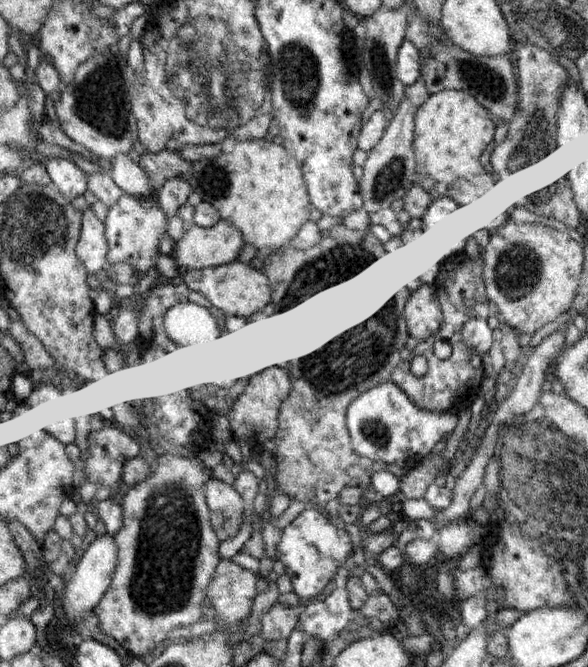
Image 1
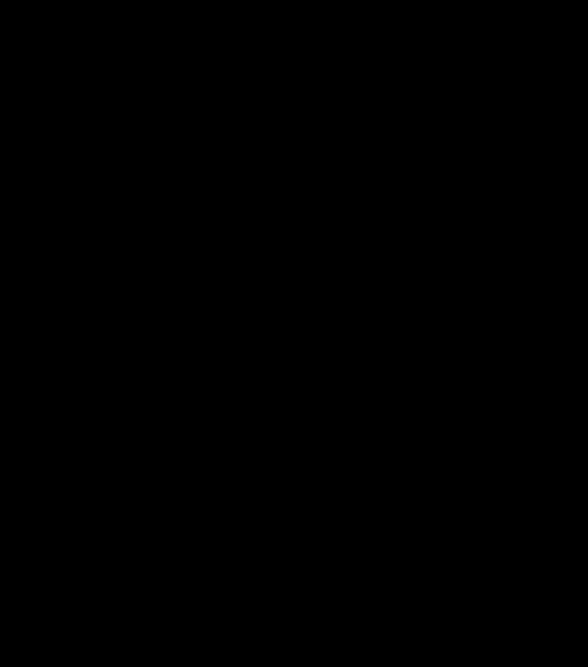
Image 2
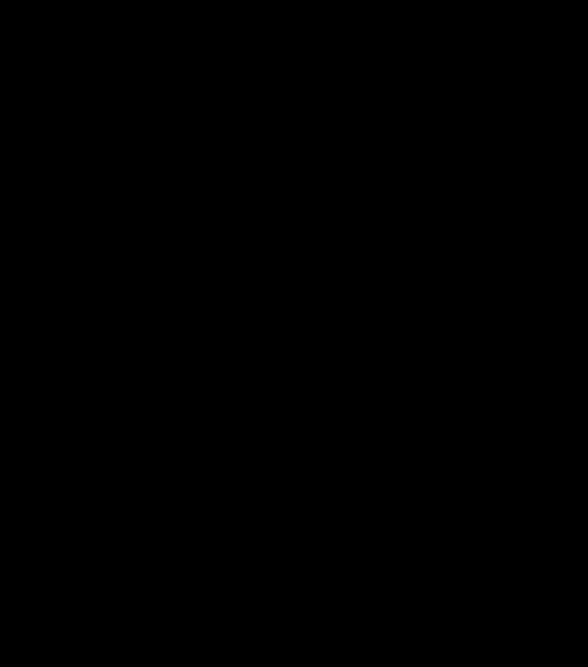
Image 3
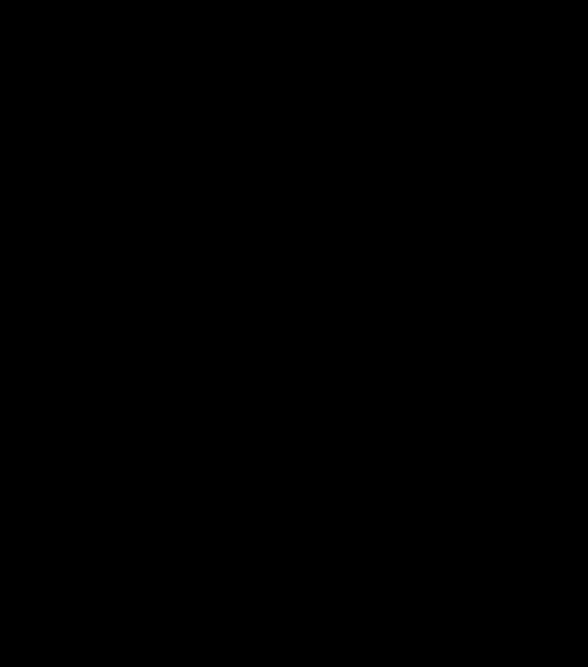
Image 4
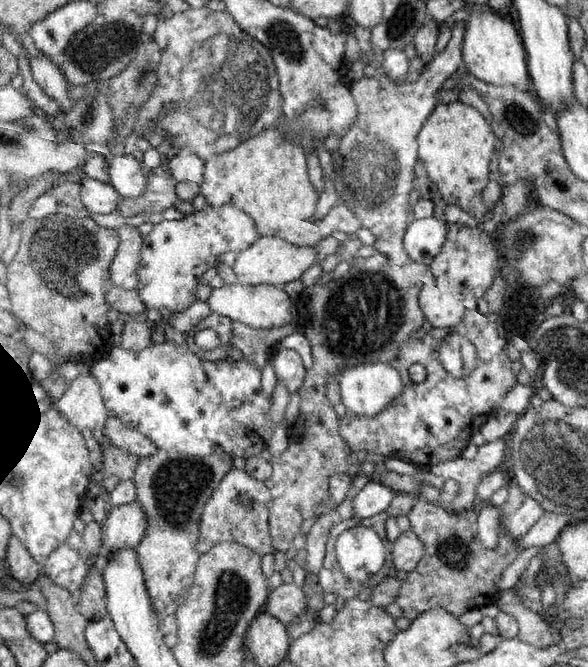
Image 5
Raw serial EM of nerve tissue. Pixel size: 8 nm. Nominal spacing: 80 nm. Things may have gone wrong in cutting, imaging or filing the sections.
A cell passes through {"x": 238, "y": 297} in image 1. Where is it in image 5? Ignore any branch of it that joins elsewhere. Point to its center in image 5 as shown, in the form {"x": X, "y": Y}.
{"x": 264, "y": 307}

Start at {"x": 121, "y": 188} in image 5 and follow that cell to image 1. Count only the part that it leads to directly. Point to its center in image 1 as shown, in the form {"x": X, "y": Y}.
{"x": 127, "y": 174}

